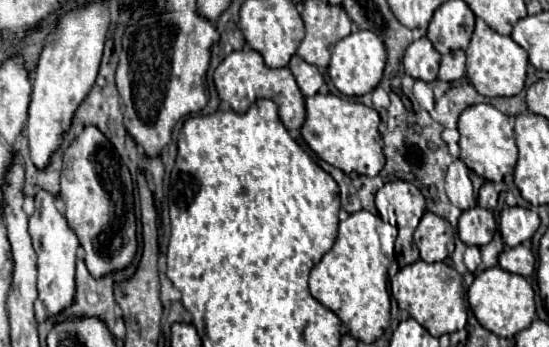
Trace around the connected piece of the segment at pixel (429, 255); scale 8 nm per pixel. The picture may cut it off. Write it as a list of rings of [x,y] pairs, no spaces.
[[[425,212],[417,230],[415,230],[415,244],[421,252],[423,262],[441,262],[453,250],[453,228],[451,224],[431,212]]]

